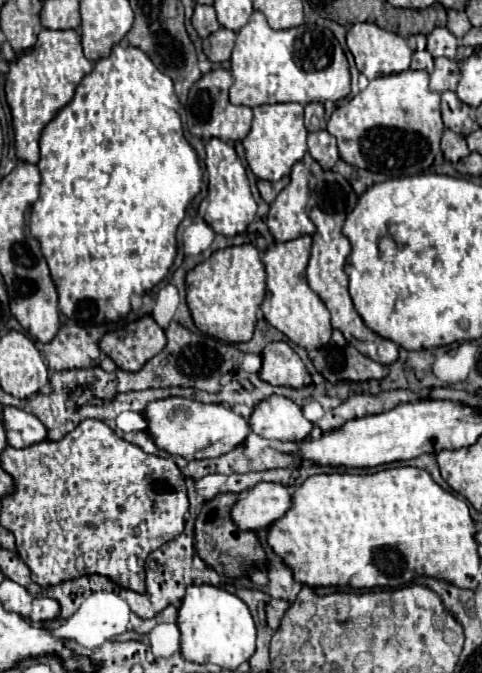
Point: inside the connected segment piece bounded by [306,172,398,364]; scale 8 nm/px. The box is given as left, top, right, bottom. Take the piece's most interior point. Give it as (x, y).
(333, 199)

